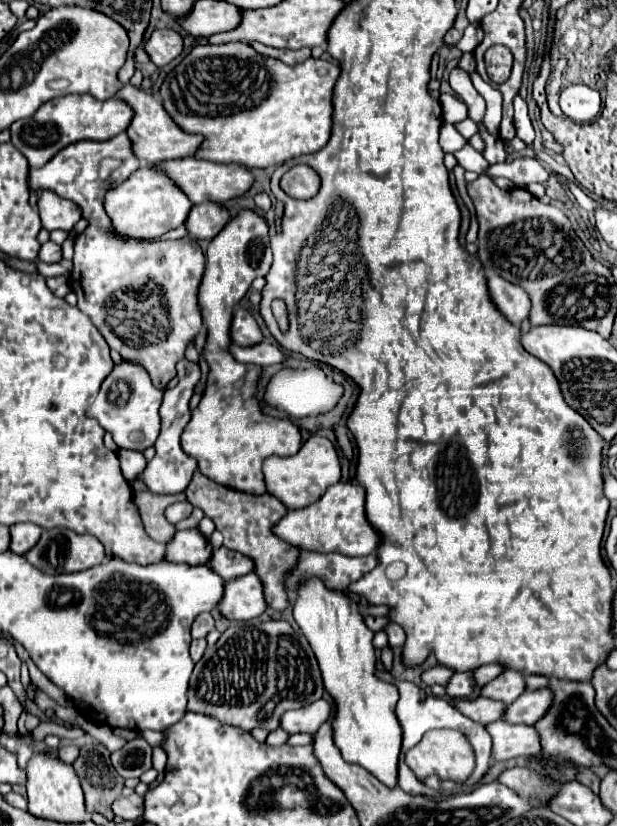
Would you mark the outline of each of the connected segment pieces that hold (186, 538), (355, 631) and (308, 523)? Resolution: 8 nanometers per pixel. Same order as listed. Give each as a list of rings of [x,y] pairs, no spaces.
[[[185,529],[177,531],[173,539],[167,541],[165,561],[203,565],[209,561],[211,551],[213,551],[211,543],[197,529]]]
[[[309,579],[297,589],[297,599],[293,605],[293,617],[307,637],[321,669],[325,691],[331,695],[335,703],[335,715],[331,719],[333,725],[333,741],[341,751],[341,757],[347,763],[355,763],[367,769],[373,777],[377,777],[383,785],[397,787],[397,761],[401,751],[401,727],[395,717],[395,703],[399,699],[397,687],[393,683],[385,683],[375,675],[375,651],[371,645],[373,631],[363,623],[359,615],[359,607],[347,595],[339,591],[329,591],[319,579]]]
[[[351,483],[331,485],[323,497],[309,507],[289,511],[279,523],[275,523],[275,535],[297,549],[319,553],[343,553],[349,557],[363,557],[377,549],[379,537],[365,519],[365,489]]]

